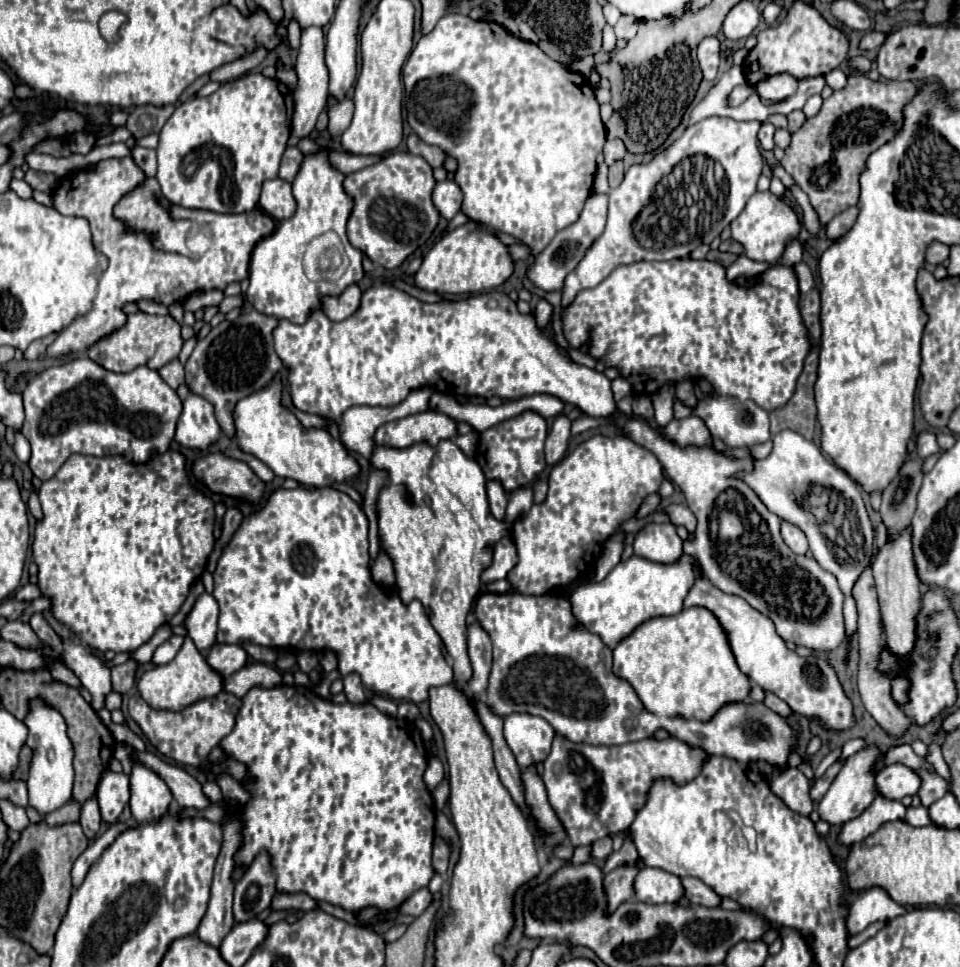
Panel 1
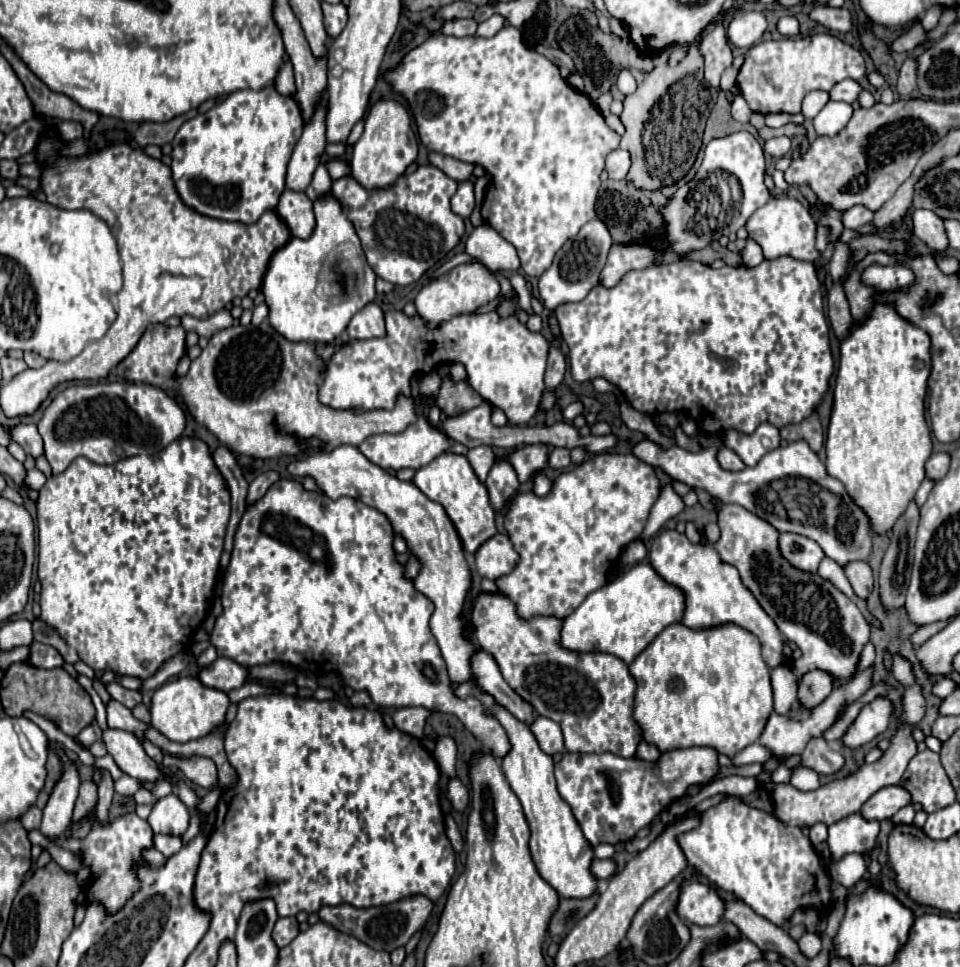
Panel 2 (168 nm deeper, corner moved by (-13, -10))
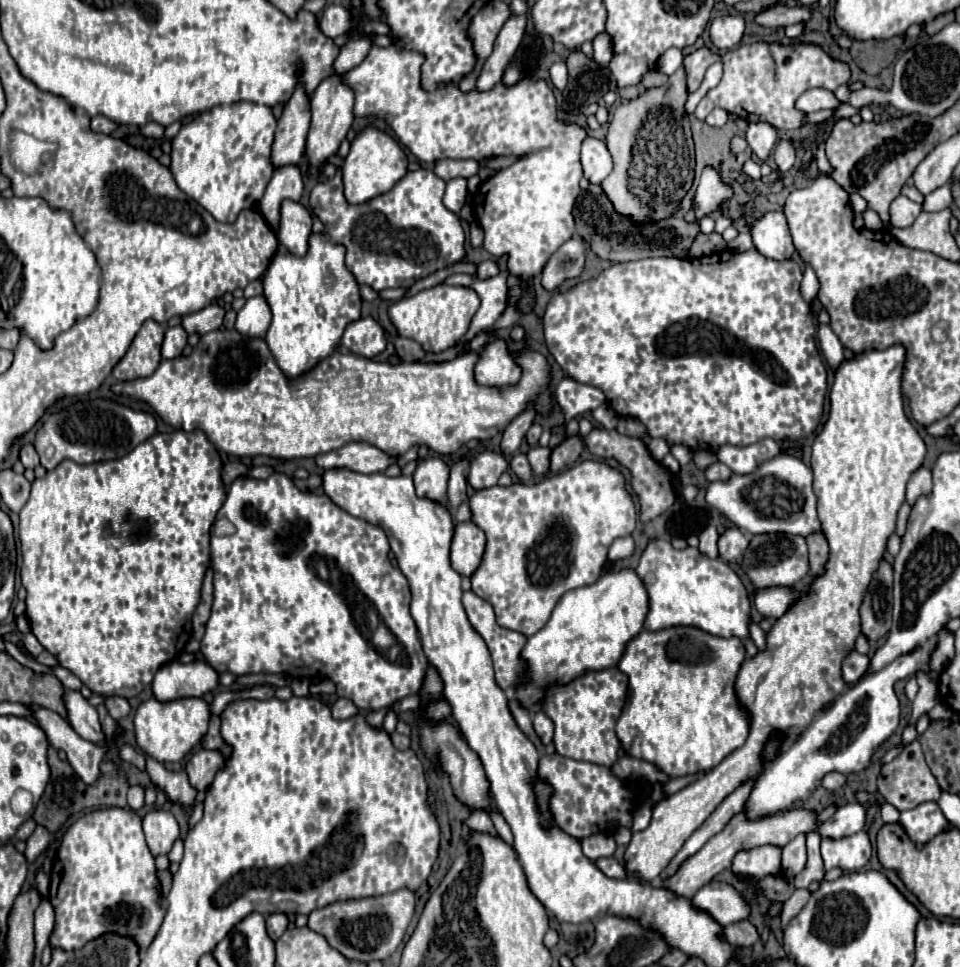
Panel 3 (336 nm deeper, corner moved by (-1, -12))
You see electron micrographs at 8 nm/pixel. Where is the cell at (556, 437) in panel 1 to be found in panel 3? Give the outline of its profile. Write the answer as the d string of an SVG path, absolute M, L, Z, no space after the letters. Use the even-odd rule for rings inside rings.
M536 446L536 448L530 448L528 452L528 462L532 466L532 472L534 476L546 476L548 470L550 470L550 448L542 448L542 446Z

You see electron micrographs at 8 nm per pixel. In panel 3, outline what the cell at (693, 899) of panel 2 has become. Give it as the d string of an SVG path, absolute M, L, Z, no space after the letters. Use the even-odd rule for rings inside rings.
M710 882L702 886L690 902L692 908L706 912L720 926L740 922L748 916L746 900L730 884L722 882Z

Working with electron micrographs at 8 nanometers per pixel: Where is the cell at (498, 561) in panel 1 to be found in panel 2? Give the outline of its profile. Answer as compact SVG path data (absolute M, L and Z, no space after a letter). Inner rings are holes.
M494 534L474 552L474 570L490 580L508 574L518 562L518 554L514 552L506 534Z

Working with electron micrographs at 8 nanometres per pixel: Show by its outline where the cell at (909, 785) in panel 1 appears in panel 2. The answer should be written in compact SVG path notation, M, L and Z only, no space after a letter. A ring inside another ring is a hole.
M886 786L870 796L858 810L866 820L886 820L892 818L902 806L910 804L910 794L900 786Z

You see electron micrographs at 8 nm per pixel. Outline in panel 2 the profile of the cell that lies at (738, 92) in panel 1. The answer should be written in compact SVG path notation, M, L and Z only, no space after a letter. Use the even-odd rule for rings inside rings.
M736 96L736 100L732 102L732 118L736 122L748 122L752 116L752 110L748 108L746 100L742 96Z

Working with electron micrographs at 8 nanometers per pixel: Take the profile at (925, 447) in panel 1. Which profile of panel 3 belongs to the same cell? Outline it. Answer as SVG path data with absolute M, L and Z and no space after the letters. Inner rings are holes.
M918 468L910 480L908 480L908 490L906 490L906 500L910 504L914 504L914 500L922 494L930 494L930 488L932 488L932 472L928 468Z

